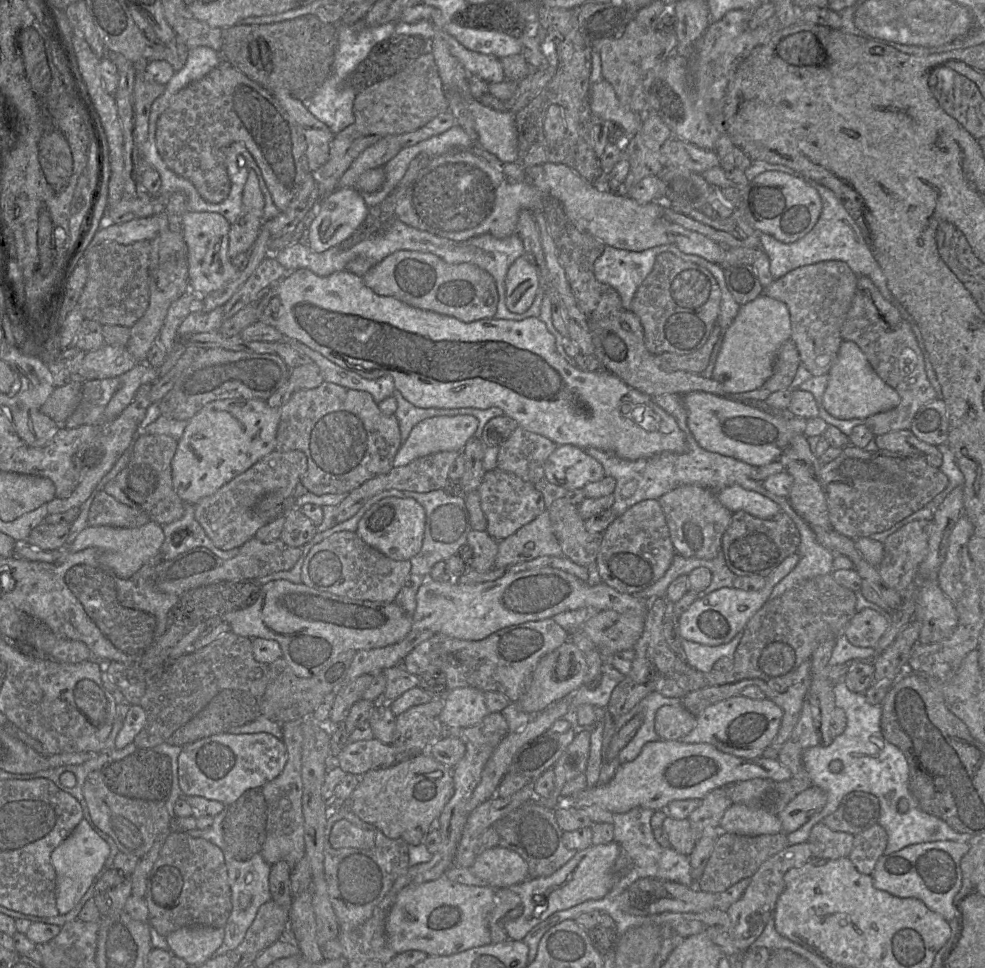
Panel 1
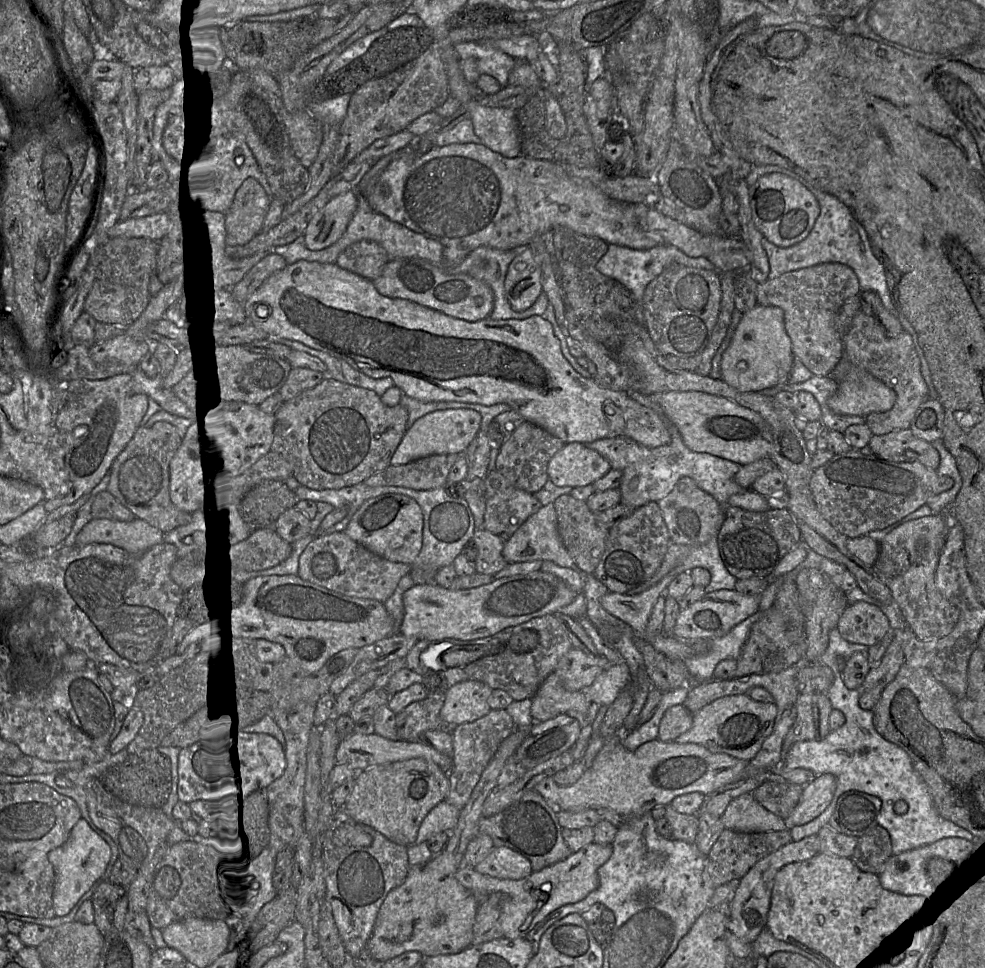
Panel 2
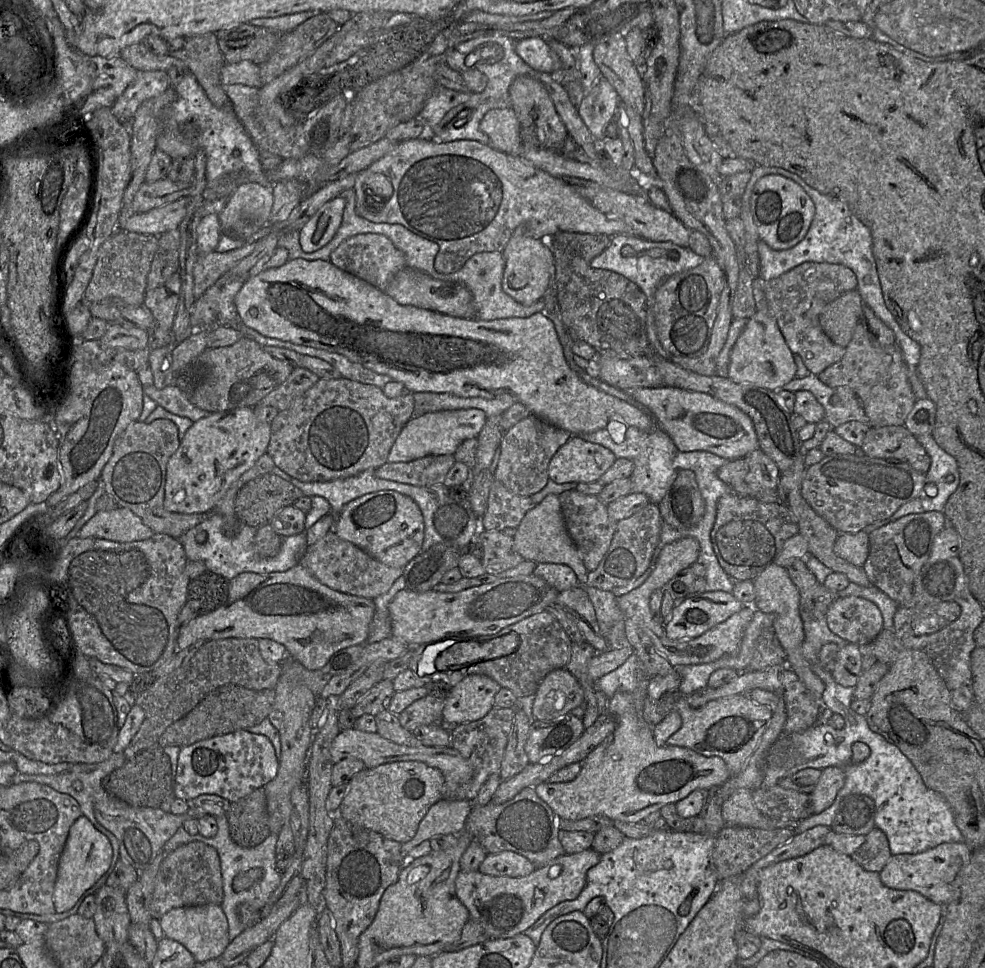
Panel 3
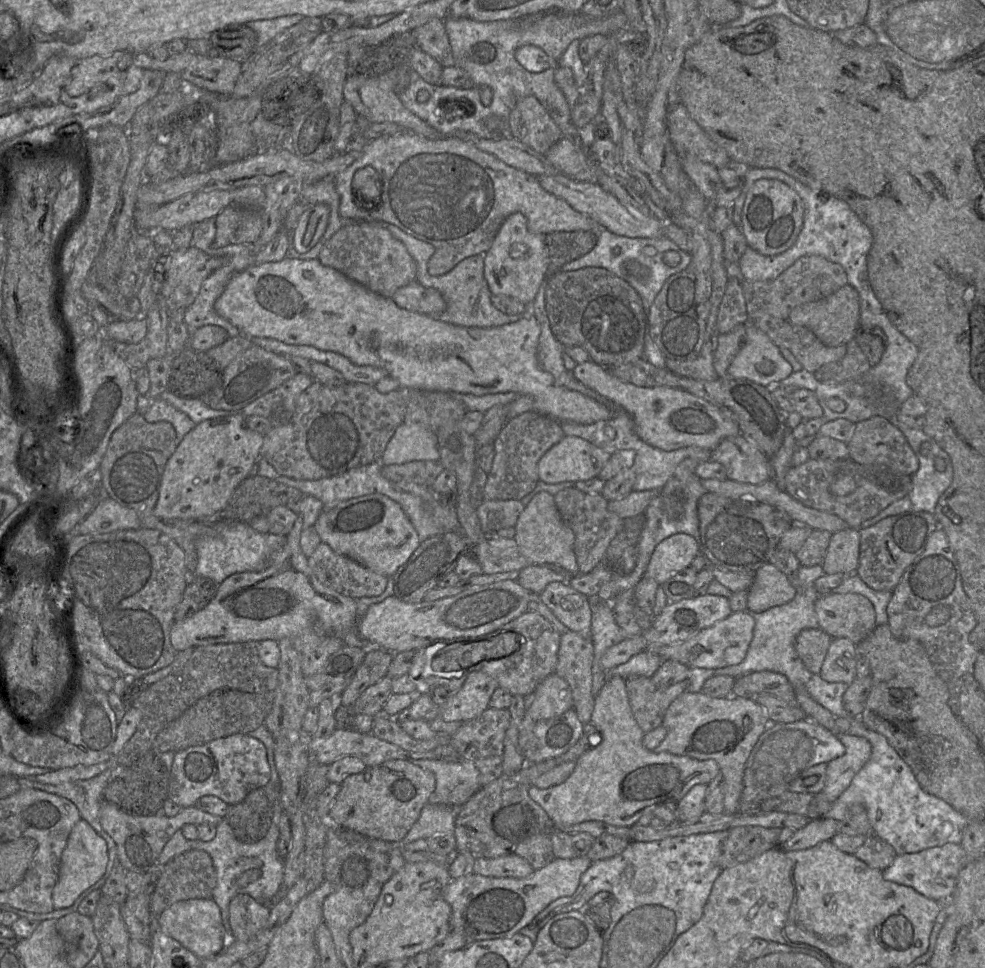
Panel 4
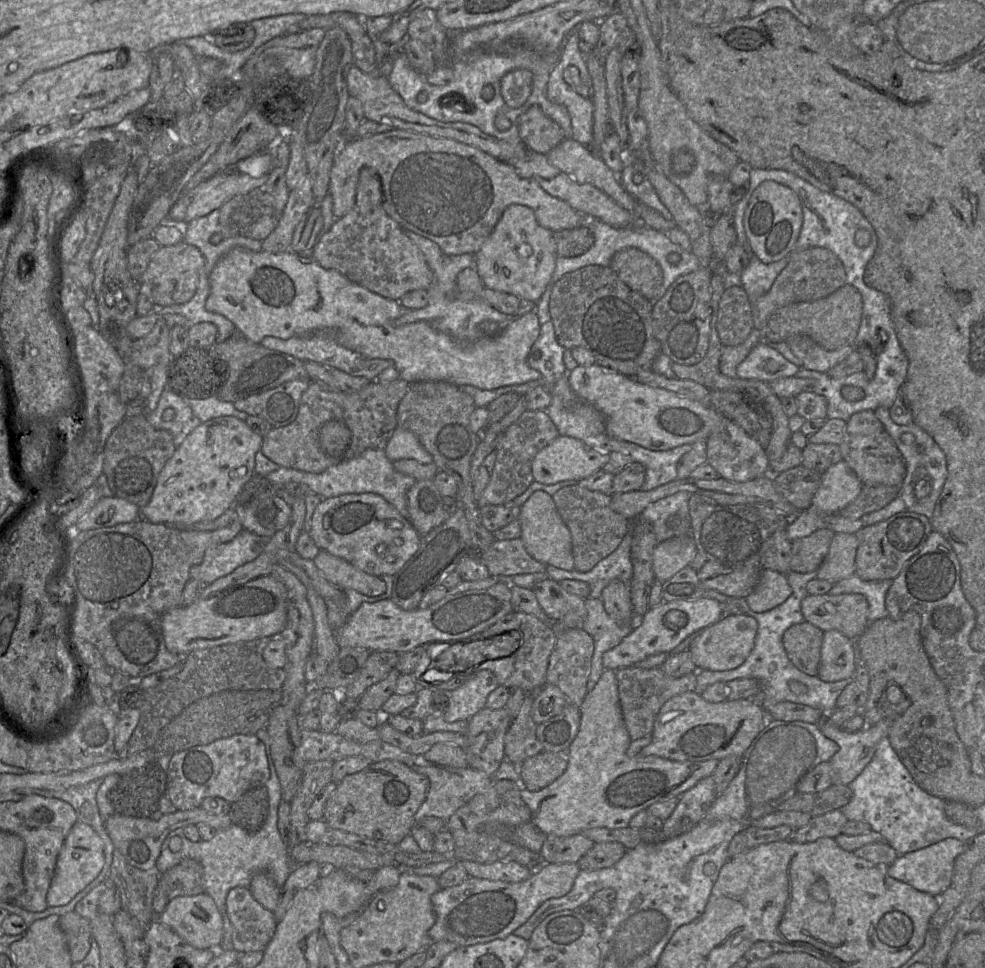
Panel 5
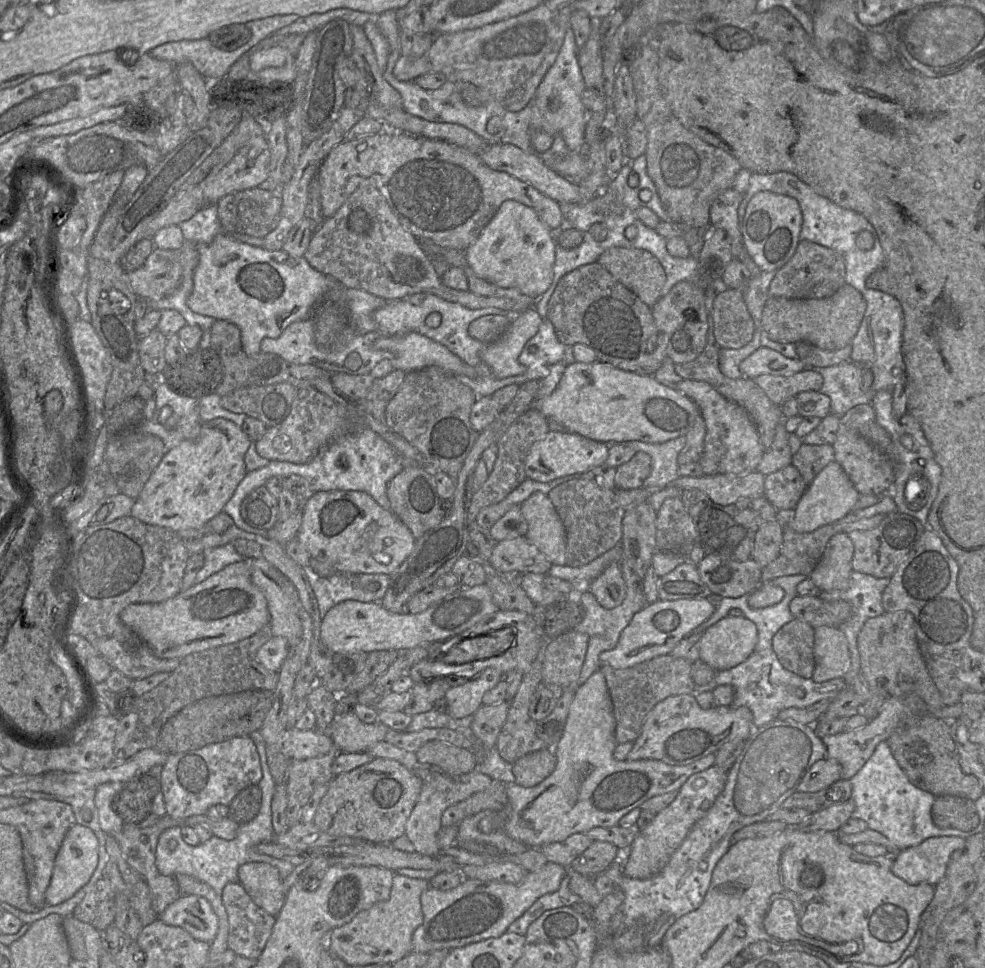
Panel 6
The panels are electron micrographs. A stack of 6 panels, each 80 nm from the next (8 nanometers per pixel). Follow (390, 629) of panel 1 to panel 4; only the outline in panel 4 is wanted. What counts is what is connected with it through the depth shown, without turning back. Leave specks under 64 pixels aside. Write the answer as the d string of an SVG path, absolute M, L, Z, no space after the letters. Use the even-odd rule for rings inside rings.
M298 517L286 535L285 544L273 552L266 567L258 572L239 572L227 577L219 584L215 597L192 616L175 621L170 631L170 641L176 652L190 647L221 643L275 640L289 638L301 657L304 677L319 673L329 657L345 643L347 633L354 631L359 620L356 600L325 586L315 575L300 547L303 517Z

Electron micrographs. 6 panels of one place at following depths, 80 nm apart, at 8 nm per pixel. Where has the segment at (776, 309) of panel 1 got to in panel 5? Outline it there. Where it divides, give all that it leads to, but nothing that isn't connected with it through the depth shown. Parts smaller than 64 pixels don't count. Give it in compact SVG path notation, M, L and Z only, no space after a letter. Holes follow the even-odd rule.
M761 341L752 348L747 357L737 366L737 378L771 382L795 376L800 367L786 360L768 343Z

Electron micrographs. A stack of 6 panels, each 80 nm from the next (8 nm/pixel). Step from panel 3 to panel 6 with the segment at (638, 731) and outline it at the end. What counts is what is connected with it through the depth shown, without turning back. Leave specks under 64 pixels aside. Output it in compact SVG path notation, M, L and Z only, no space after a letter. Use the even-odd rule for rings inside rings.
M598 670L574 692L563 735L553 748L557 758L555 770L534 787L523 787L515 782L507 784L508 804L502 810L505 812L506 823L501 827L505 833L529 848L539 848L553 842L561 842L574 833L586 833L595 827L616 826L624 815L640 807L648 799L678 791L691 775L715 765L716 753L708 754L686 765L670 765L654 759L616 760L613 756L618 744L615 727L612 700L605 677Z

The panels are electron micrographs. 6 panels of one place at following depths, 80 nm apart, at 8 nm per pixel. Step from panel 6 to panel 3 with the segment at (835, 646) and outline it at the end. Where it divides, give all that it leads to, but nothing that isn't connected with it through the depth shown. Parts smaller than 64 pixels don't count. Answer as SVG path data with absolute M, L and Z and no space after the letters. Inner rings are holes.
M847 643L837 652L833 679L844 687L855 687L862 672L862 647Z

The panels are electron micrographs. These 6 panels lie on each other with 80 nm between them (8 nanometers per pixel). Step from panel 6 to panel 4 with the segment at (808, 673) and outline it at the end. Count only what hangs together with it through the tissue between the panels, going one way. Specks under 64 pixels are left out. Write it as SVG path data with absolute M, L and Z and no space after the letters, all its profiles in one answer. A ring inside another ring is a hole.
M819 628L804 629L798 634L795 650L809 672L820 673L832 639Z

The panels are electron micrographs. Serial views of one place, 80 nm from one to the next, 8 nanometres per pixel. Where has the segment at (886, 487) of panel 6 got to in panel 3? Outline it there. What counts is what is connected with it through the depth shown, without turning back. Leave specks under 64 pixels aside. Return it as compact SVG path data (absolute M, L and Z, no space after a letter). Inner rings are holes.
M903 425L870 426L859 451L869 457L908 463L925 474L931 459L916 437Z

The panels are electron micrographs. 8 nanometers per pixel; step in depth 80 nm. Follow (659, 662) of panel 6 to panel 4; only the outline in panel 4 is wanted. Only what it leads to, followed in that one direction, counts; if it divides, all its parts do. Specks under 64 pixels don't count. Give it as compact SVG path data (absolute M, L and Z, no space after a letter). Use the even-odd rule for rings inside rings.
M635 676L626 679L626 690L633 716L644 733L662 724L667 708L686 691L687 686L687 679L668 688L656 686L651 677Z

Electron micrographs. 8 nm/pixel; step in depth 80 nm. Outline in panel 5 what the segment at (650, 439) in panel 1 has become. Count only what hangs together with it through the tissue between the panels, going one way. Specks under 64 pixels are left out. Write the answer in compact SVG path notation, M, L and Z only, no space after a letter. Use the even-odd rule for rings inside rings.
M234 248L216 263L209 275L209 283L210 293L205 309L227 318L241 336L255 344L259 344L264 337L286 340L296 336L324 335L365 358L391 361L400 378L407 383L444 381L458 387L471 385L492 390L541 379L541 373L532 369L527 362L541 329L535 311L517 317L495 335L485 336L471 343L460 343L448 334L432 328L427 322L395 326L394 321L405 310L413 309L406 309L399 302L375 294L335 271L323 269L312 258L298 256L292 251L268 253Z

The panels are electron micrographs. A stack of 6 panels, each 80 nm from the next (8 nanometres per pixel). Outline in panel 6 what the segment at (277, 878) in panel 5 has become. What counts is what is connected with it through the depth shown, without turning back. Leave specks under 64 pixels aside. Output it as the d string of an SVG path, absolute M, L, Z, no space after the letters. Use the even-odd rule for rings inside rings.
M259 730L251 733L250 737L256 745L262 770L262 778L257 784L262 792L261 807L257 816L250 822L240 824L234 839L225 840L213 835L209 840L201 842L197 846L191 846L183 840L181 827L174 826L168 828L160 835L155 852L156 867L162 875L173 877L177 874L186 874L193 876L210 885L216 894L221 896L223 888L227 883L238 882L238 868L242 864L249 862L268 863L278 869L283 879L292 872L294 865L288 861L261 854L257 850L258 844L273 842L275 837L272 827L271 801L276 784L267 764L265 742ZM171 840L176 840L178 842L177 848L172 851L168 848L168 843Z

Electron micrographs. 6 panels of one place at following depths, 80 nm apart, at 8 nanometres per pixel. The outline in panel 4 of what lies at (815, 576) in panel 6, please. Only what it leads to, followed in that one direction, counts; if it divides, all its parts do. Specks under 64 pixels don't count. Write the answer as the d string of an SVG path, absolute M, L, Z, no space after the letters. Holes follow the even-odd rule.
M847 528L831 535L831 541L822 563L826 575L854 574L858 568L860 533L857 529Z

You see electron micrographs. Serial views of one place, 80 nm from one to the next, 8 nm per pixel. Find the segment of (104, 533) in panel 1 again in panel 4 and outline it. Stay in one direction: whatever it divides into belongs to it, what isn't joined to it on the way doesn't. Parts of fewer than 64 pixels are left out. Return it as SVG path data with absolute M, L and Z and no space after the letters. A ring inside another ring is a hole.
M106 498L100 501L90 514L78 524L78 533L80 535L109 533L141 527L135 510L121 505L111 498Z

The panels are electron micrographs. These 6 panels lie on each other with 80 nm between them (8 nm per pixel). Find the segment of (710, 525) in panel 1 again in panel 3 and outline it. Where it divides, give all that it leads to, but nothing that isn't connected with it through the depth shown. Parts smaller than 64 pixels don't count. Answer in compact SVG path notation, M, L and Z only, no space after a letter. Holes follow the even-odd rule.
M691 470L679 471L657 505L662 519L668 525L678 530L695 527L704 516L705 503L694 472Z

